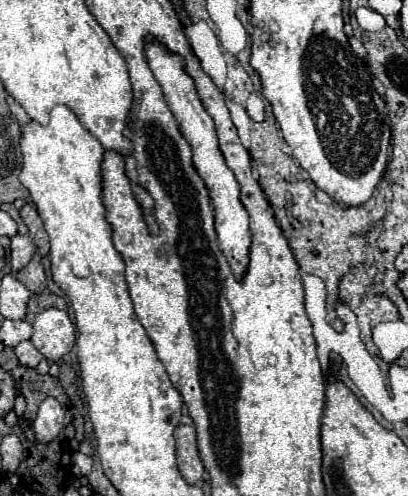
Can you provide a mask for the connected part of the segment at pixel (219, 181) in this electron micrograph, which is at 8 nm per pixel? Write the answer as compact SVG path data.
M151 37L147 39L147 47L145 47L145 55L149 61L149 67L157 79L157 83L163 89L165 101L171 109L171 113L175 115L179 129L183 133L183 137L189 141L189 145L193 147L193 165L197 169L197 173L203 177L209 193L211 193L211 203L215 209L215 229L217 229L217 237L219 237L219 247L223 251L223 255L227 257L233 273L237 279L241 279L247 263L249 263L249 245L251 245L251 231L249 231L249 215L243 209L241 201L239 201L239 183L235 181L233 171L225 165L223 155L217 147L217 135L215 135L215 125L213 119L209 117L209 113L205 111L205 107L201 105L193 79L185 73L183 69L183 59L179 55L169 53L163 45L155 43Z

